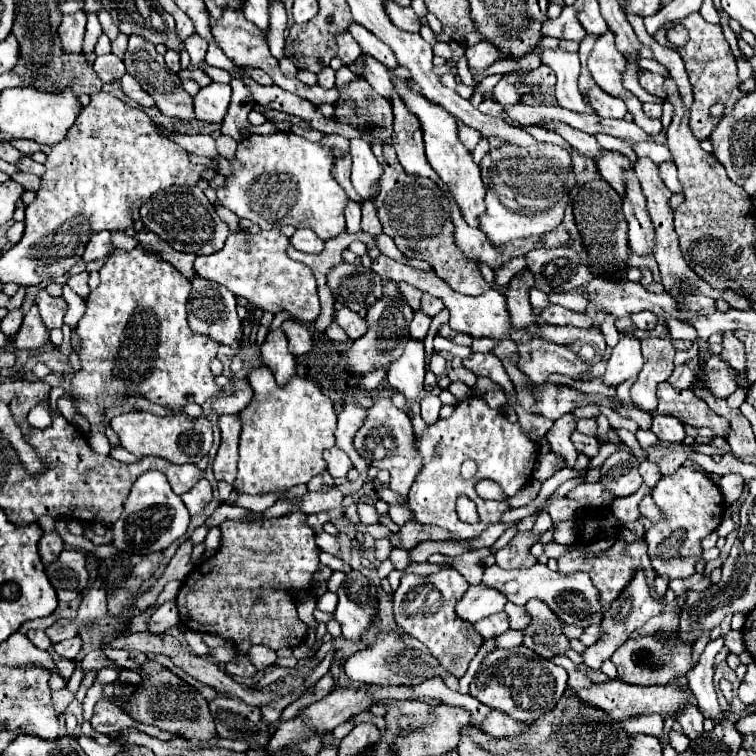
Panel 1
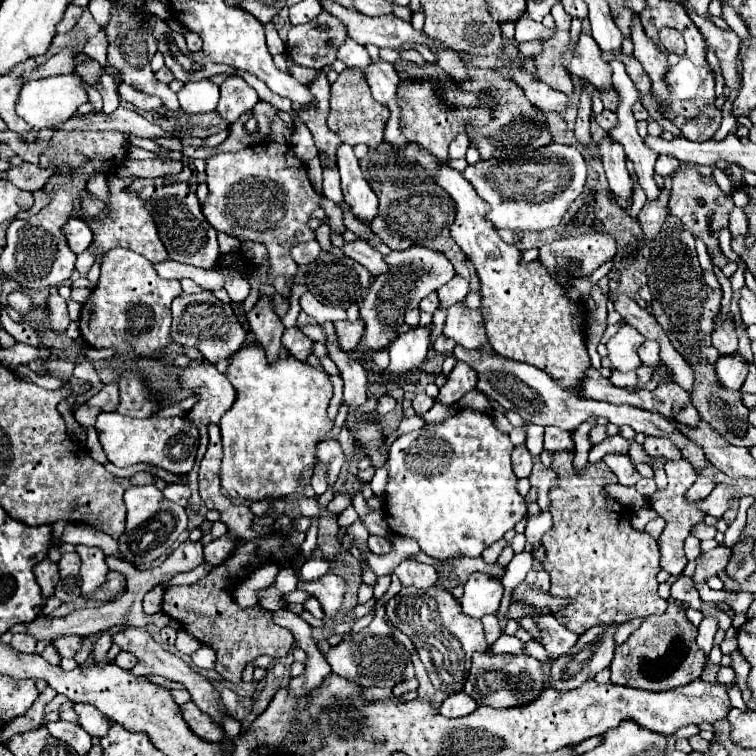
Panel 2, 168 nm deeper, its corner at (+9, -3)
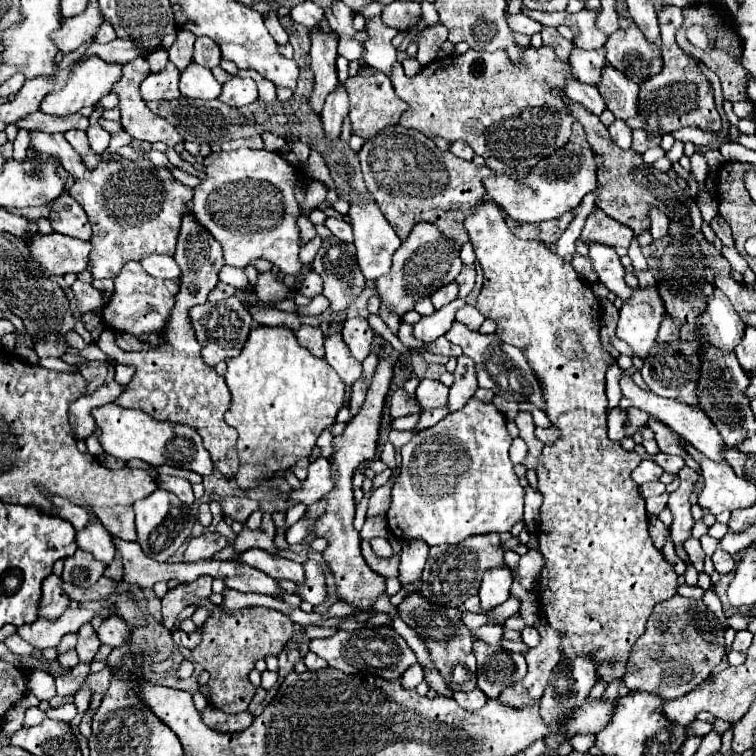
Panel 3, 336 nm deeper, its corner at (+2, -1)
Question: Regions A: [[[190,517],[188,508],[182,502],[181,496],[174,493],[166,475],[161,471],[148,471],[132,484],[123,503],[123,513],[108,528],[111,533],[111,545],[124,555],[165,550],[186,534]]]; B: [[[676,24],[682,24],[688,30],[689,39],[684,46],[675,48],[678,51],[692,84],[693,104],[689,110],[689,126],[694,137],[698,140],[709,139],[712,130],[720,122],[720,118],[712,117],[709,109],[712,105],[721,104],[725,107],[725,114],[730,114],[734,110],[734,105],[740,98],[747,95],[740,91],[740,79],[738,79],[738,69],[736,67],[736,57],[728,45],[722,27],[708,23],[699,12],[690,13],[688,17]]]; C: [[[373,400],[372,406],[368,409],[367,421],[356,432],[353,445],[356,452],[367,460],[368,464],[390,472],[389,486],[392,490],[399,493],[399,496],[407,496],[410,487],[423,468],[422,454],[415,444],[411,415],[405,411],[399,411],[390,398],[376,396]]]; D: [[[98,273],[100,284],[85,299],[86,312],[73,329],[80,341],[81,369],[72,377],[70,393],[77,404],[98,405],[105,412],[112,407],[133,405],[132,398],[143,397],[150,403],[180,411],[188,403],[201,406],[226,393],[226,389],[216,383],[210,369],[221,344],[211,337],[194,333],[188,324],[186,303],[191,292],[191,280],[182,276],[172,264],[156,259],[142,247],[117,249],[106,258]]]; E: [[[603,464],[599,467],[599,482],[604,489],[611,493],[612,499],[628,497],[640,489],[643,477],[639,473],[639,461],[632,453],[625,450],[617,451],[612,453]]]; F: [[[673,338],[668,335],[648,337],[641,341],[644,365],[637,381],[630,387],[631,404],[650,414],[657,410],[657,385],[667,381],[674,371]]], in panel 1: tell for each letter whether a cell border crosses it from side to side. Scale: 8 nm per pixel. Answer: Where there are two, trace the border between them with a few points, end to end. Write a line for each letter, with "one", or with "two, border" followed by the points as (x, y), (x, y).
A: one
B: one
C: one
D: one
E: one
F: one

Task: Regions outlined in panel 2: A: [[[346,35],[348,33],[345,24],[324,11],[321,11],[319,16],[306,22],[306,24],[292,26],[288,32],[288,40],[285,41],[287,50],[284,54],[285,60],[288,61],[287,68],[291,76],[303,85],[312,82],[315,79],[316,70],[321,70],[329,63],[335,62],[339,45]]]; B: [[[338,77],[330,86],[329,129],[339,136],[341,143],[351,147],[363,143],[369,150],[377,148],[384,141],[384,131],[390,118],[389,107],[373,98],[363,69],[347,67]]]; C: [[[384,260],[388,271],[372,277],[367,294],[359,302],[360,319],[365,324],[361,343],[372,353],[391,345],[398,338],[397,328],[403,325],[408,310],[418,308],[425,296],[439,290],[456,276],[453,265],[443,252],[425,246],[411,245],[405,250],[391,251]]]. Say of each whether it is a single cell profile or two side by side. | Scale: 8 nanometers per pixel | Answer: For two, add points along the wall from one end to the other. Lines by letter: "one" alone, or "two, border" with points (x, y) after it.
A: two, border (287, 53), (292, 60), (315, 71)
B: one
C: one

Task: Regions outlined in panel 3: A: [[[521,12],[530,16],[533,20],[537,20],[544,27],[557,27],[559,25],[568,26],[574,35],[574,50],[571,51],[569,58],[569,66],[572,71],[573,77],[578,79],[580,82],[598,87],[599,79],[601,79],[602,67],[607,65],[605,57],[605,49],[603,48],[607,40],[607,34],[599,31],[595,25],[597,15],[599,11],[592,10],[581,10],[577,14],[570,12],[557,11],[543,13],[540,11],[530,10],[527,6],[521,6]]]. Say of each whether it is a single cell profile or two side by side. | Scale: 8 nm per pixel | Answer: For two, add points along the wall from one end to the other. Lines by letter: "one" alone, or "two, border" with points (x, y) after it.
A: two, border (575, 47), (577, 46), (581, 49), (597, 49), (602, 47)

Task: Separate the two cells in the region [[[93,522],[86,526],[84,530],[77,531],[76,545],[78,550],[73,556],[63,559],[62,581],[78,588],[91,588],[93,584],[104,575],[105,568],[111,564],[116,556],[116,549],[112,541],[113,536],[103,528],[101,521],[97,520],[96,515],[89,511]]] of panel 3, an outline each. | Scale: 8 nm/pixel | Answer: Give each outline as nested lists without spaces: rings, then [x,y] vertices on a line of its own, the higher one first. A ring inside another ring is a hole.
[[[89,511],[89,514],[93,518],[93,522],[84,530],[77,531],[76,545],[79,549],[90,552],[97,561],[108,566],[116,556],[113,536],[106,531],[106,528],[103,528],[101,521],[97,520],[93,512]]]
[[[78,549],[73,556],[63,559],[62,581],[78,588],[91,588],[104,575],[106,567],[90,552]]]

